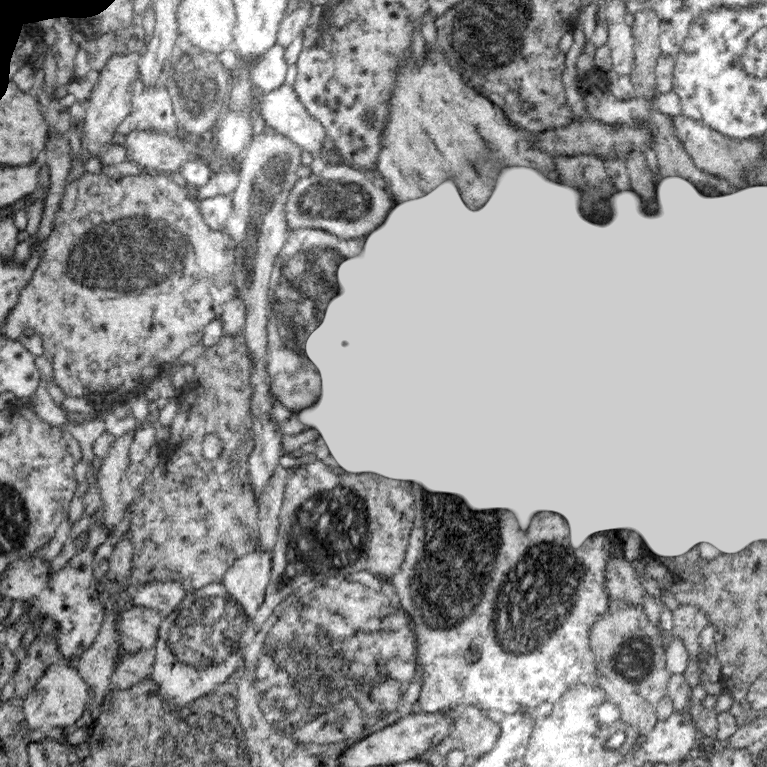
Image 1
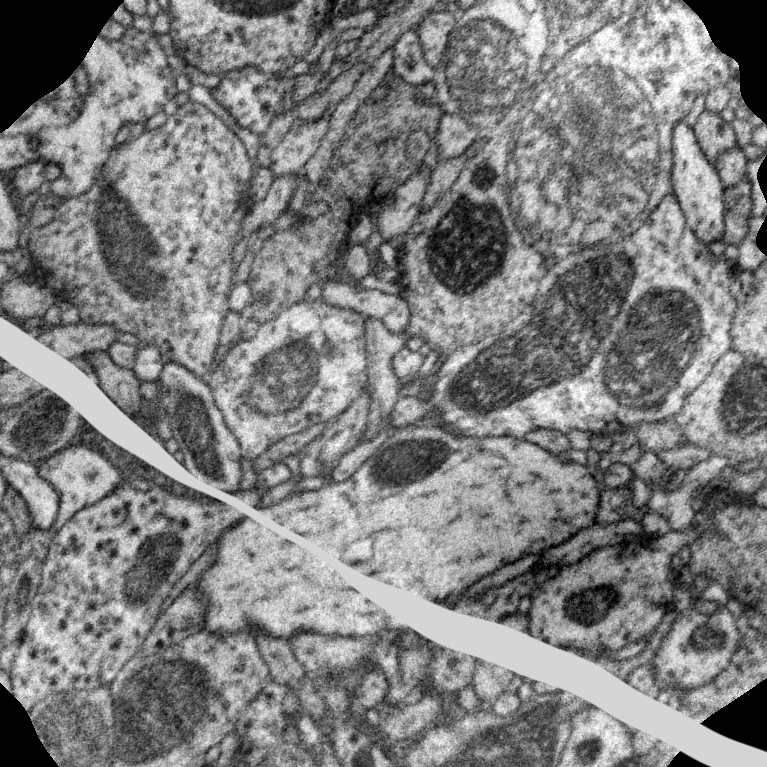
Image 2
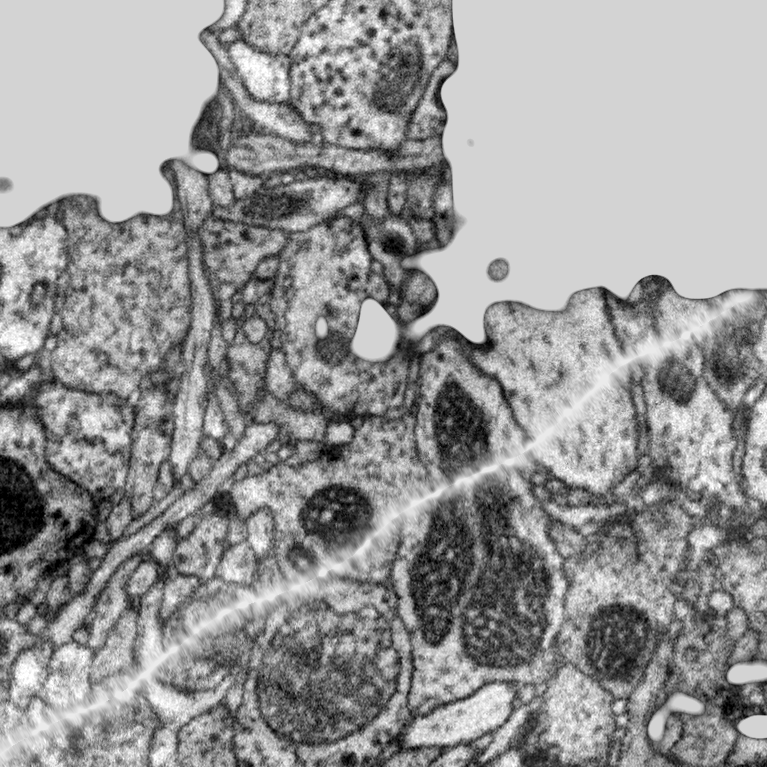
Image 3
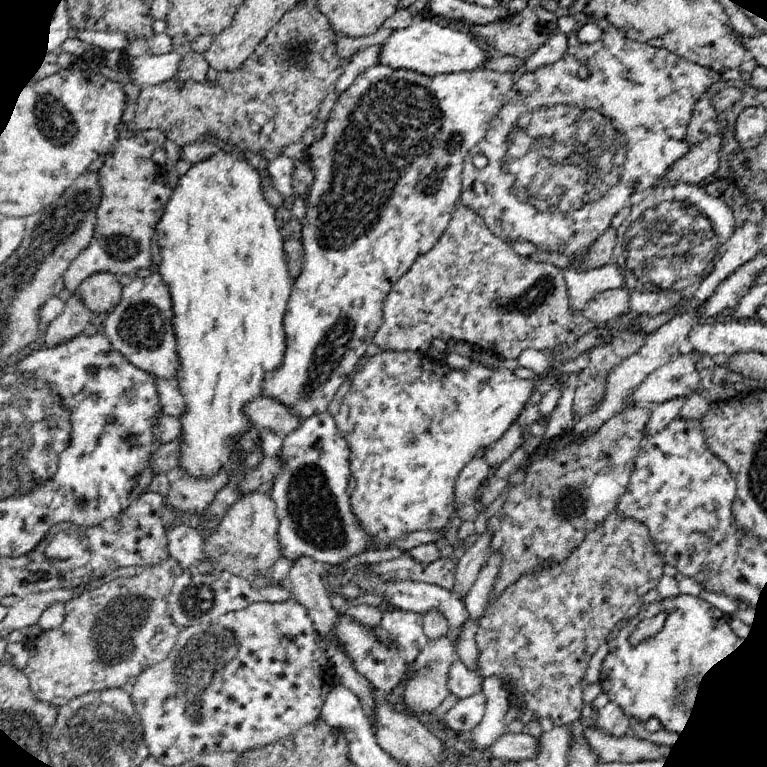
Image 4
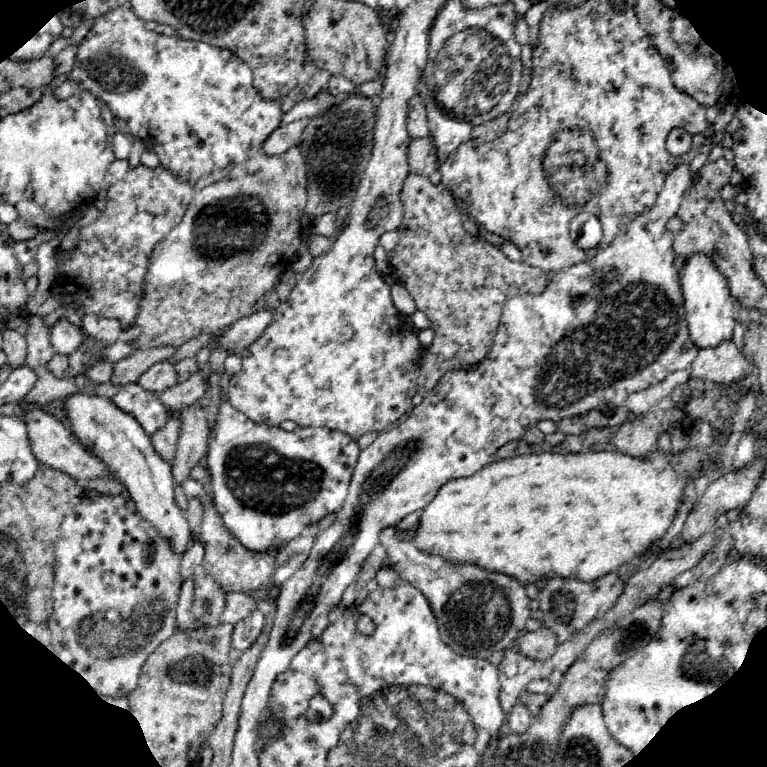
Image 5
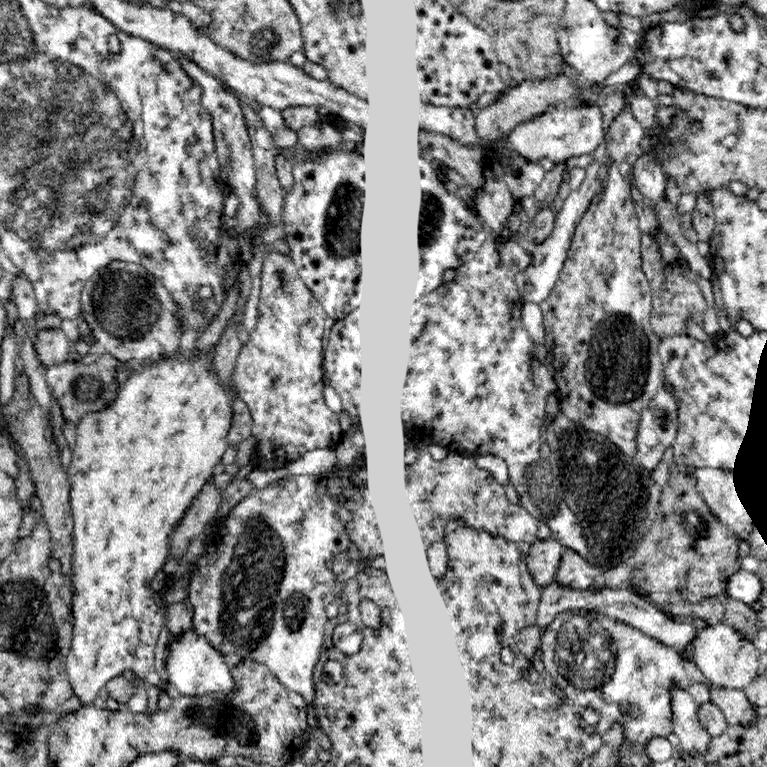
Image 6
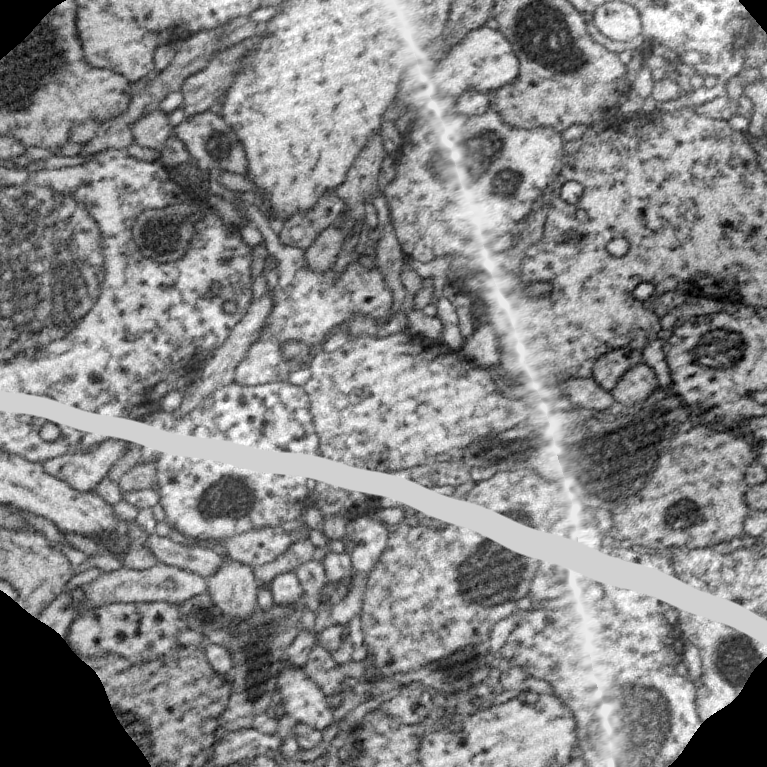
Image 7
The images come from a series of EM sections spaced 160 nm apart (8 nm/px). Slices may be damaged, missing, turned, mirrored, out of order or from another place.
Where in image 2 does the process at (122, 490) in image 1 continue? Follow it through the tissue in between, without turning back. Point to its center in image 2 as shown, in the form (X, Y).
(375, 41)

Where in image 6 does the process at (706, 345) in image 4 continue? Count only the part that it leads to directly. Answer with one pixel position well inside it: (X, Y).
(746, 587)

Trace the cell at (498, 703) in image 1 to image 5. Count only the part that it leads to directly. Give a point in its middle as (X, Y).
(597, 332)

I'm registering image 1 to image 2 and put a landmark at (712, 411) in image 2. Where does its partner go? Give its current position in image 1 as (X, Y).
(614, 607)

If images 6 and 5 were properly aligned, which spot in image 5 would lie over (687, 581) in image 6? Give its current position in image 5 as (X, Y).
(353, 34)

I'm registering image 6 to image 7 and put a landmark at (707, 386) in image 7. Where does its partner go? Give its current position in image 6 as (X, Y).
(607, 623)

